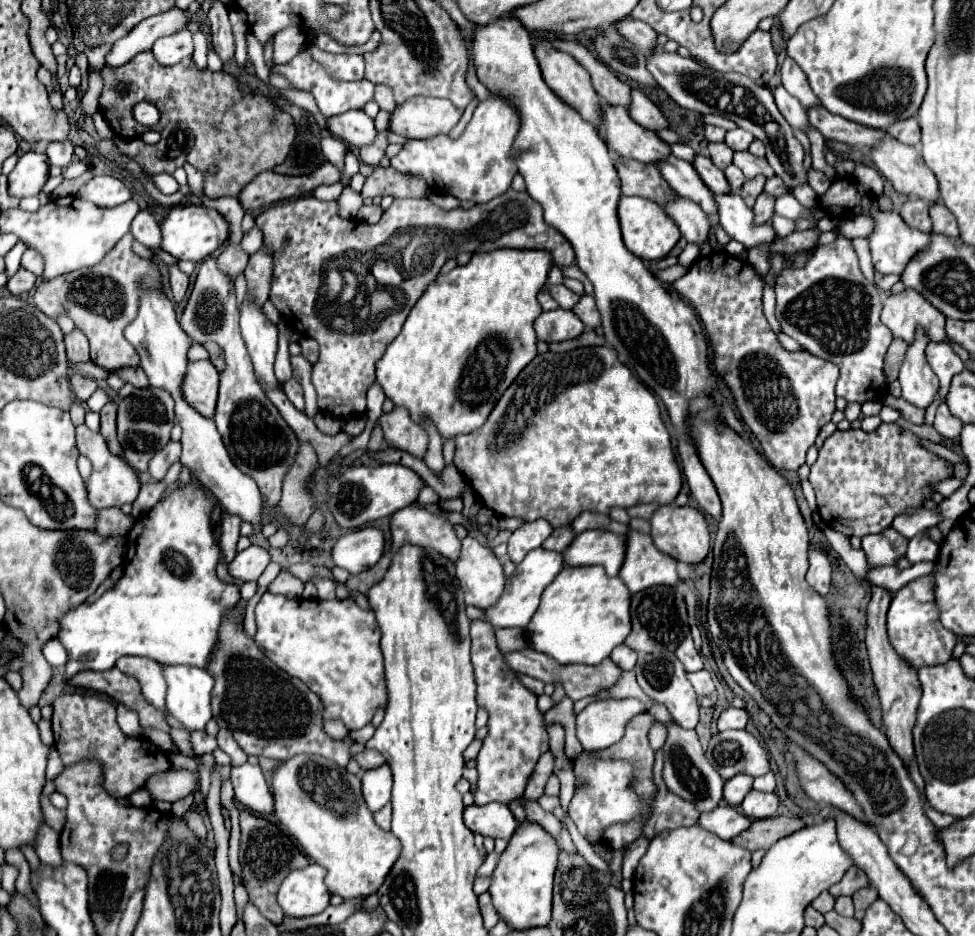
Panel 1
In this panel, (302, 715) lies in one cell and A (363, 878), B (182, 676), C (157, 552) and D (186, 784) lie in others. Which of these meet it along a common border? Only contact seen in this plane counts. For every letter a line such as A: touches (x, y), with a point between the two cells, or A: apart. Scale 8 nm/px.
A: touches (315, 754)
B: touches (211, 692)
C: touches (218, 635)
D: apart

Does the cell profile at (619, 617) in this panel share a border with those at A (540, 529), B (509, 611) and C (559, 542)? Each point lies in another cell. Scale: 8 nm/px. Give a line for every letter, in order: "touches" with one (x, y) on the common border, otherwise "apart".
A: apart
B: touches (541, 596)
C: apart

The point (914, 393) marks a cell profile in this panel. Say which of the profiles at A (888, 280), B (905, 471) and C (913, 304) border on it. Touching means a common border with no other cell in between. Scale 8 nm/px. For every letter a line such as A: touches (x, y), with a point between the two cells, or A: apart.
A: apart
B: apart
C: touches (924, 333)

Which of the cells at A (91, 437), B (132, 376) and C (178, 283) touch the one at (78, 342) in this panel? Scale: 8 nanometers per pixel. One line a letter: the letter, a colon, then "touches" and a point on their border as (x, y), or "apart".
A: apart
B: apart
C: apart

